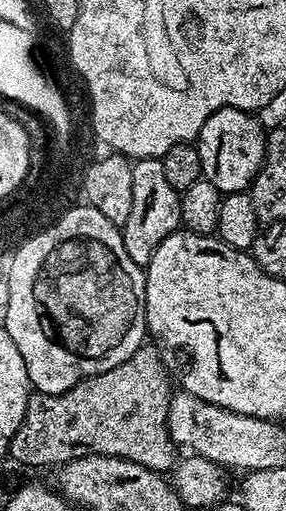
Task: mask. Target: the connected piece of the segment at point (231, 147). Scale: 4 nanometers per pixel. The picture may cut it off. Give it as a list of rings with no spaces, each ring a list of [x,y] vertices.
[[[225,107],[213,111],[209,119],[205,119],[205,127],[201,127],[197,138],[197,148],[201,159],[202,180],[213,183],[220,194],[242,193],[250,190],[251,180],[263,162],[267,150],[267,133],[259,123],[258,116],[246,109]]]

